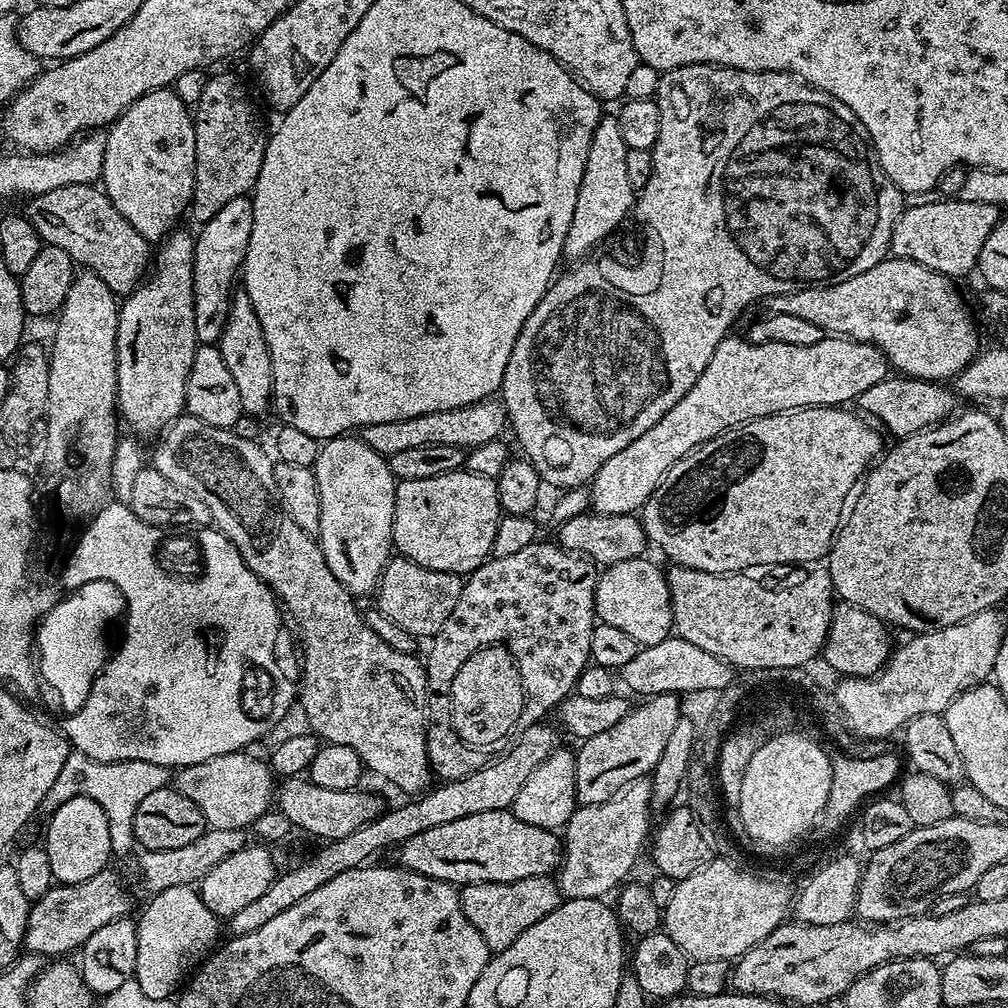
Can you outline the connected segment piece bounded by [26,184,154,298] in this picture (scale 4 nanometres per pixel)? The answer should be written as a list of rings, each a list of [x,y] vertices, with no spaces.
[[[96,184],[58,186],[58,190],[46,190],[46,194],[31,197],[27,204],[28,221],[38,230],[41,241],[66,250],[73,265],[102,278],[117,297],[127,296],[145,279],[154,260],[153,245],[114,210],[114,202],[110,202],[103,187]]]

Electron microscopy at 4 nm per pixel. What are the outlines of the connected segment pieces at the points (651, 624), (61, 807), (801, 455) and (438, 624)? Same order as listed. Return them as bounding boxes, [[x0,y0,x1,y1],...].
[[596,558,673,646],[42,796,114,885],[642,406,882,574],[374,554,464,638]]

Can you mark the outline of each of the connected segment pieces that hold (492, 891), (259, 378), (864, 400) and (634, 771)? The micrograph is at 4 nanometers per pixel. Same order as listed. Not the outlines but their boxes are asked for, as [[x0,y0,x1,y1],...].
[[459,876,562,953],[218,290,274,417],[856,374,958,438],[575,692,682,805]]

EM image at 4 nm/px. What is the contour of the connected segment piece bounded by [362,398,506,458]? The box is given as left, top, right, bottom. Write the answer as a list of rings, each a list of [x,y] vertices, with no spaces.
[[[499,399],[479,400],[477,404],[454,410],[438,410],[434,414],[418,414],[414,418],[402,418],[398,422],[374,422],[362,429],[362,438],[370,450],[384,457],[401,450],[415,450],[417,446],[458,446],[465,450],[482,446],[482,442],[501,439],[506,432],[506,413]]]

